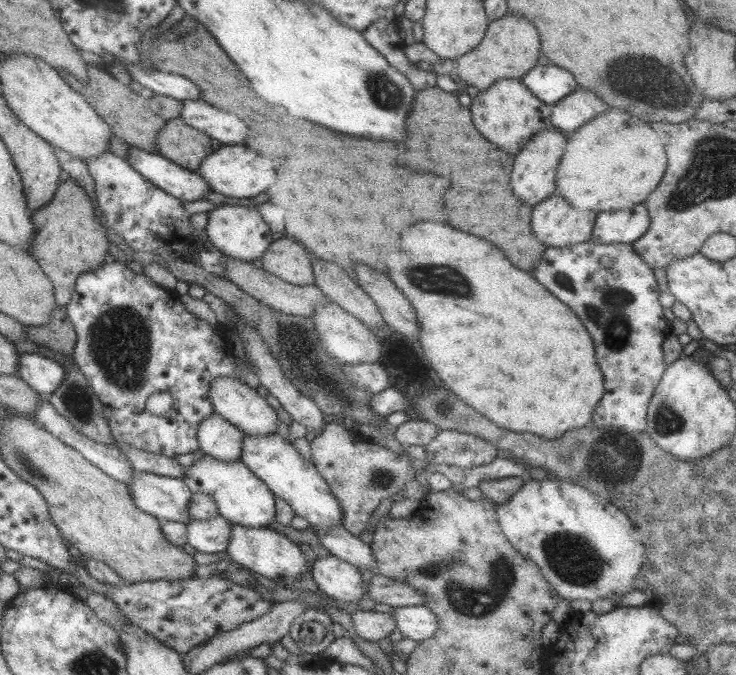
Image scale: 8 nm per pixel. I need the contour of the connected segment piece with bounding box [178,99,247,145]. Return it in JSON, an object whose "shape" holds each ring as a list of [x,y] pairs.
{"shape":[[[184,100],[178,116],[191,128],[215,138],[221,145],[241,144],[247,127],[241,118],[199,100]]]}

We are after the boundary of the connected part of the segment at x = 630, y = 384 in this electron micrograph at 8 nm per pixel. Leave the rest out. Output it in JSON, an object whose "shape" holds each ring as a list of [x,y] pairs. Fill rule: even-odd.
{"shape":[[[589,240],[561,248],[547,247],[539,262],[528,273],[547,292],[566,304],[577,318],[581,318],[583,328],[593,338],[595,360],[603,376],[603,396],[593,408],[589,427],[614,427],[626,433],[643,433],[648,402],[666,370],[661,344],[671,334],[670,323],[663,317],[662,307],[657,301],[659,288],[652,268],[641,260],[630,244],[599,244]]]}

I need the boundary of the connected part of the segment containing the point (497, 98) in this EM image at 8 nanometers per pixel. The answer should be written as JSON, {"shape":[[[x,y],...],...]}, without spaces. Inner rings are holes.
{"shape":[[[509,78],[496,80],[489,88],[479,91],[470,100],[468,109],[477,132],[497,149],[514,156],[535,133],[554,130],[549,118],[551,107],[552,105],[545,104],[533,96],[520,79]]]}

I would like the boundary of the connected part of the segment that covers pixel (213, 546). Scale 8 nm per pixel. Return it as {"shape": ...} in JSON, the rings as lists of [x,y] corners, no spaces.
{"shape":[[[217,514],[209,520],[189,521],[186,524],[186,543],[197,552],[215,554],[225,550],[231,522]]]}

